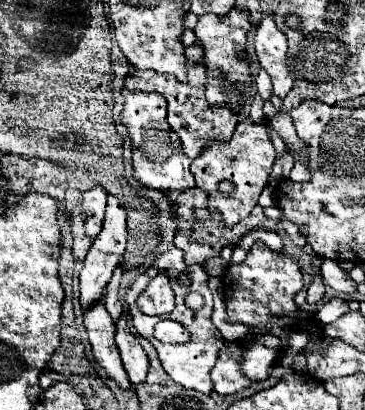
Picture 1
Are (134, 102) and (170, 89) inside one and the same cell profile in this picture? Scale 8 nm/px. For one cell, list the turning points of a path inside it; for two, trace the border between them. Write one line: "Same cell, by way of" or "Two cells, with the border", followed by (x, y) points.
Two cells, with the border (125, 88), (134, 92), (157, 92), (166, 99), (168, 124), (180, 137), (180, 142), (183, 142), (185, 155), (192, 160)

